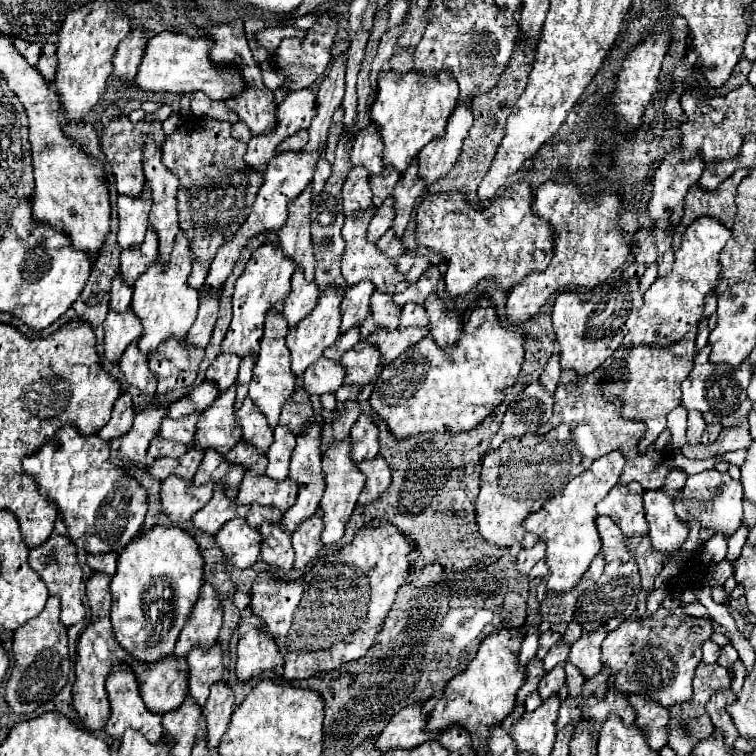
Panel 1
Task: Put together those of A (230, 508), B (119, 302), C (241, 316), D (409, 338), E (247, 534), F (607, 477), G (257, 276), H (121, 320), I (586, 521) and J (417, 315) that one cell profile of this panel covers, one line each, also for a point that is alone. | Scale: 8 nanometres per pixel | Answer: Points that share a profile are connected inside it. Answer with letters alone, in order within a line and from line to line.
A
B
C G
D
E
F I
H
J

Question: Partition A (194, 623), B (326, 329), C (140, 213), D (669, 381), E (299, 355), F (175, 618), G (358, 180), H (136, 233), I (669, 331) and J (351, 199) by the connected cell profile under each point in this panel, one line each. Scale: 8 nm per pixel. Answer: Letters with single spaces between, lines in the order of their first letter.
A
B E
C H
D
F
G J
I

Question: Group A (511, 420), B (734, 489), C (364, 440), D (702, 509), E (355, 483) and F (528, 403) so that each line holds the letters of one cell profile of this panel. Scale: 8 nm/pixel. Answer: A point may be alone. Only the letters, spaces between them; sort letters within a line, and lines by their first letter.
A F
B D
C
E

